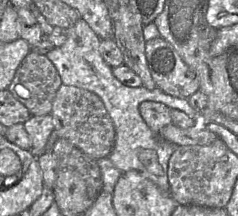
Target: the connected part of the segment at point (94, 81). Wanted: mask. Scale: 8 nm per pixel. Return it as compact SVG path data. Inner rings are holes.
M79 18L73 26L63 32L66 35L65 43L60 47L55 47L45 56L56 67L62 84L75 86L97 95L112 119L116 132L114 147L108 157L98 159L103 183L110 184L111 198L121 174L131 170L142 173L162 191L170 194L168 164L177 146L165 140L160 134L154 133L148 127L140 114L139 105L143 101L160 102L170 109L177 109L186 113L197 122L202 121L202 116L190 105L186 98L166 94L159 88L152 90L144 86L129 87L117 80L112 73L112 67L102 58L100 52L101 39L82 18Z

